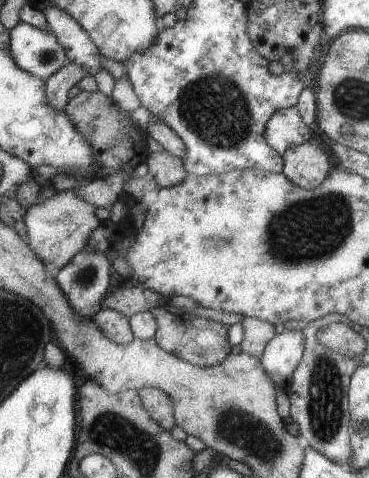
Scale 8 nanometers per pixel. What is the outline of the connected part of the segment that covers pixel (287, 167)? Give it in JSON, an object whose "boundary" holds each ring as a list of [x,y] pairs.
{"boundary":[[[310,141],[295,147],[288,147],[283,154],[281,173],[301,189],[314,189],[327,178],[330,169],[328,155]]]}

